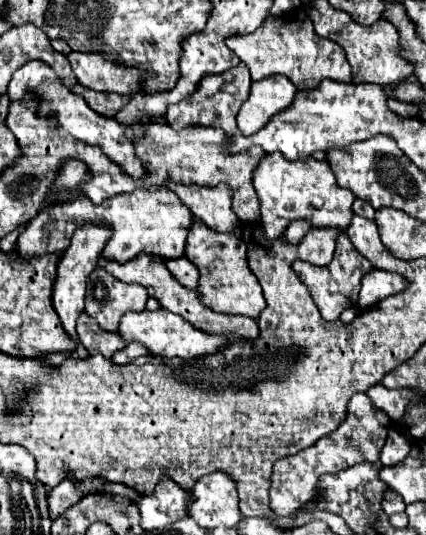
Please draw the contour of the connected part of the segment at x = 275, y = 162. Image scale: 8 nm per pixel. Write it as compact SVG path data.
M266 154L262 162L256 166L252 174L252 184L258 192L260 214L262 214L262 230L266 238L274 240L284 234L286 226L296 218L306 218L314 224L314 228L340 228L346 230L354 212L352 204L356 196L350 190L344 190L336 184L334 172L328 162L306 158L290 162L282 158L282 154Z

